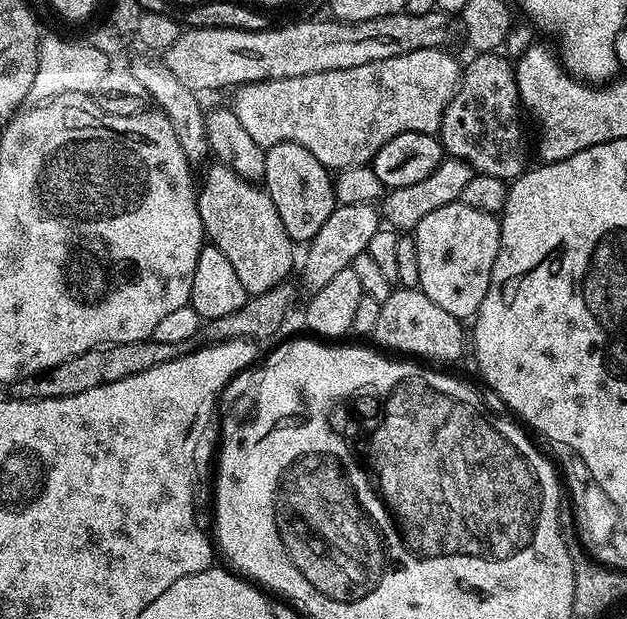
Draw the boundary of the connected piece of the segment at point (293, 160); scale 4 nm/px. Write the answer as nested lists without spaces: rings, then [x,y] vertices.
[[[279,142],[267,147],[264,155],[266,156],[266,172],[262,185],[267,190],[270,200],[274,200],[274,208],[278,208],[278,220],[282,220],[282,228],[286,228],[293,243],[307,244],[316,235],[318,228],[326,224],[326,216],[330,216],[330,212],[334,212],[337,208],[333,175],[327,166],[323,166],[309,150],[302,148],[302,144],[297,142]]]

